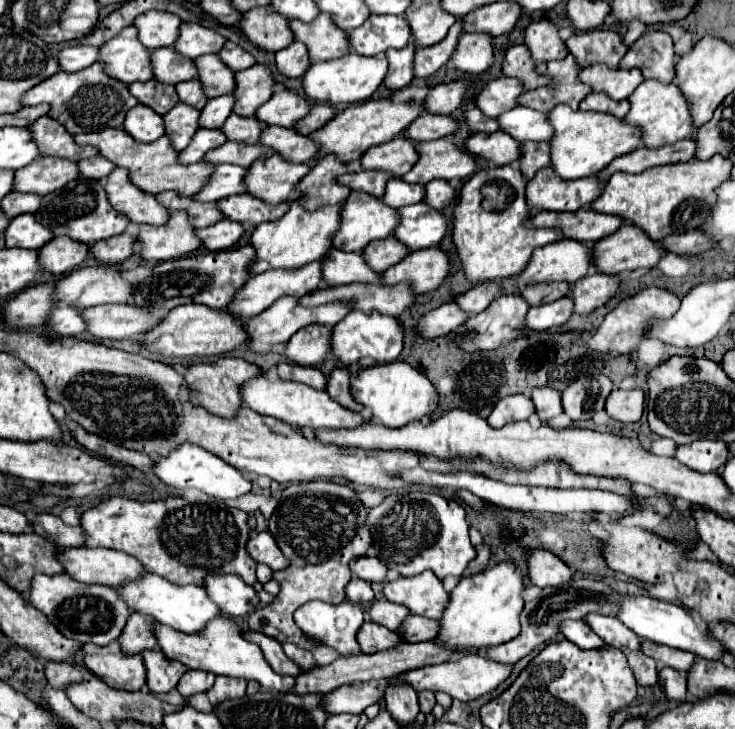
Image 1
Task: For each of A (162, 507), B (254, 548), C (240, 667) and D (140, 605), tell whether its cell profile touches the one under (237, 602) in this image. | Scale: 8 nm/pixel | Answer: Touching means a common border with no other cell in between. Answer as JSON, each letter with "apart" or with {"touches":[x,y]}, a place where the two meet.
{"A":{"touches":[233,573]},"B":"apart","C":{"touches":[227,616]},"D":{"touches":[210,599]}}

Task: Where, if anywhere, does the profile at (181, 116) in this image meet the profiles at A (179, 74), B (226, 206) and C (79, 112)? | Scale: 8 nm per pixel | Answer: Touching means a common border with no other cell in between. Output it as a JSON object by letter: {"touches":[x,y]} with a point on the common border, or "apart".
{"A":"apart","B":"apart","C":"apart"}

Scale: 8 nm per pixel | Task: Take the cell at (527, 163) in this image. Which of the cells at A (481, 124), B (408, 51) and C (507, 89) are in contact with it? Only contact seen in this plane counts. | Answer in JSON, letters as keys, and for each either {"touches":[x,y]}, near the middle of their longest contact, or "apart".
{"A":"apart","B":"apart","C":"apart"}

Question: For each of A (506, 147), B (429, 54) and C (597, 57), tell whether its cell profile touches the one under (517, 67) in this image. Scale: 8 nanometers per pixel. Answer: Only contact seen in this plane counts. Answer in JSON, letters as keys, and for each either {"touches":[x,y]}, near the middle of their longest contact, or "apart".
{"A":"apart","B":"apart","C":"apart"}

